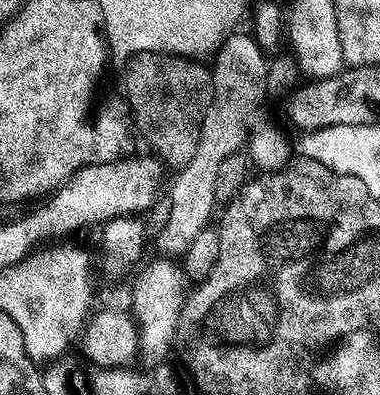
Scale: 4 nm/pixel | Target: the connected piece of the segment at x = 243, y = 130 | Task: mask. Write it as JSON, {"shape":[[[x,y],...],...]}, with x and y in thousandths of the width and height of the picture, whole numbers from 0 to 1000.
{"shape":[[[634,76],[603,84],[592,94],[589,106],[579,114],[561,142],[563,157],[555,159],[553,182],[558,187],[558,256],[539,281],[537,304],[529,311],[526,349],[521,377],[513,380],[513,392],[503,405],[474,423],[474,435],[458,461],[445,471],[450,489],[442,504],[450,511],[447,552],[439,557],[426,582],[405,595],[411,628],[439,653],[479,651],[495,633],[500,618],[521,597],[537,577],[547,575],[553,565],[553,547],[561,537],[566,514],[571,514],[568,461],[571,438],[582,418],[582,405],[597,395],[632,382],[653,357],[653,337],[658,319],[655,309],[684,268],[697,233],[705,235],[705,144],[700,129],[679,116],[676,104],[668,101],[658,84],[634,84]]]}

